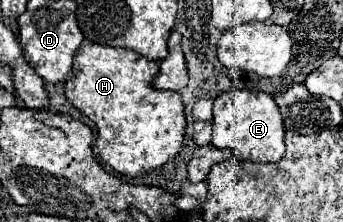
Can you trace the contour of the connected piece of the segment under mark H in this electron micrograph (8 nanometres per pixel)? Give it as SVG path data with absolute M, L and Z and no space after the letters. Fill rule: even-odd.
M84 43L74 57L74 67L76 77L66 81L66 97L96 125L98 155L116 173L138 177L162 167L182 151L184 103L180 93L152 87L152 79L160 71L156 61L142 59L132 49Z

